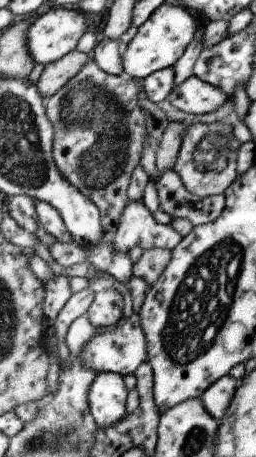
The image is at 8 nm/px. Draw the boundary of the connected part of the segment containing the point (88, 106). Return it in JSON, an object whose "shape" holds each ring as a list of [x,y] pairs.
{"shape":[[[93,57],[74,79],[46,100],[48,119],[56,131],[56,165],[64,179],[100,208],[107,235],[119,230],[123,213],[132,202],[128,190],[134,169],[141,165],[144,145],[151,141],[138,95],[135,79],[110,75]]]}

